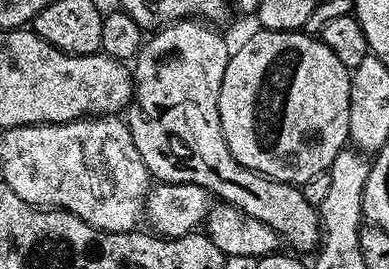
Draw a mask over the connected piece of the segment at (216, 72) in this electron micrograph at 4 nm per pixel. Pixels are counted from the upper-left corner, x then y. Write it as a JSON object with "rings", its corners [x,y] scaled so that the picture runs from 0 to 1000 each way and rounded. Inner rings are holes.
{"rings":[[[496,63],[460,71],[455,86],[414,100],[393,126],[401,130],[393,145],[388,134],[378,149],[375,171],[352,197],[344,223],[344,335],[339,379],[324,401],[334,509],[393,669],[509,688],[558,743],[622,777],[622,792],[643,792],[643,807],[663,807],[674,836],[694,836],[694,851],[720,870],[722,892],[740,900],[743,888],[763,918],[763,937],[810,937],[828,900],[823,788],[787,747],[779,706],[712,665],[686,665],[681,651],[663,651],[627,621],[581,539],[560,420],[560,361],[571,331],[571,286],[581,271],[591,171],[555,115],[563,112],[553,97]]]}

